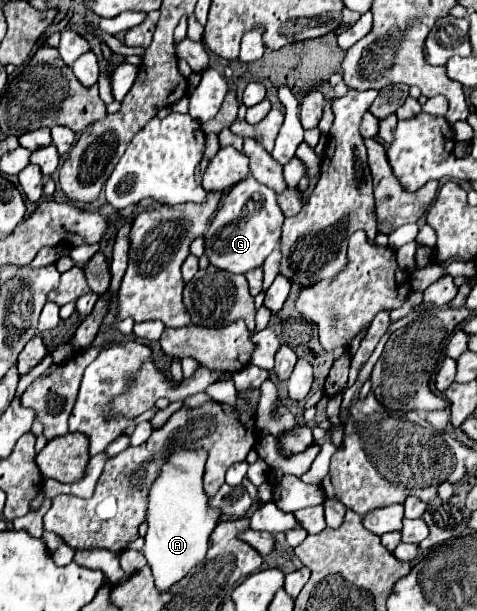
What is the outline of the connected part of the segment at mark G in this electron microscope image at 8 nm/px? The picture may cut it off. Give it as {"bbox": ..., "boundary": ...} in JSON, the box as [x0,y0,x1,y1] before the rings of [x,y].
{"bbox":[206,176,284,274],"boundary":[[[252,176],[238,182],[224,198],[224,204],[216,212],[206,232],[206,256],[214,266],[232,274],[246,274],[248,270],[260,268],[266,256],[280,242],[284,214],[276,202],[274,190],[260,184]]]}

